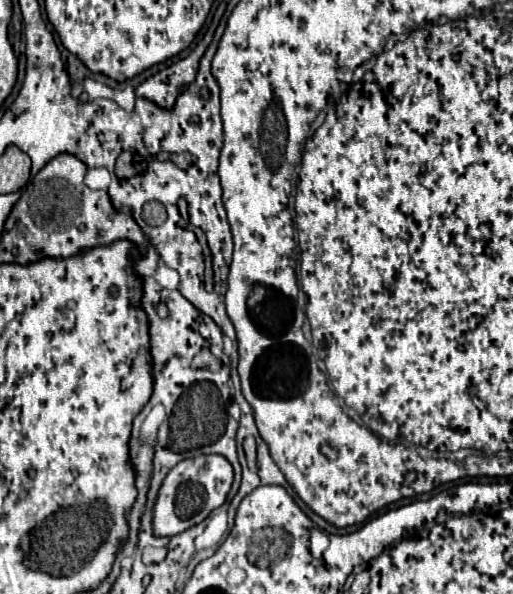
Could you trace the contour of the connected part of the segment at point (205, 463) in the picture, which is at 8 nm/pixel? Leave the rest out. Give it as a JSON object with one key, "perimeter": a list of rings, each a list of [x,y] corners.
{"perimeter":[[[199,455],[193,459],[183,459],[175,465],[163,481],[159,499],[155,505],[153,531],[155,535],[177,535],[197,523],[201,523],[213,509],[221,507],[233,483],[233,467],[225,457],[219,455]]]}

